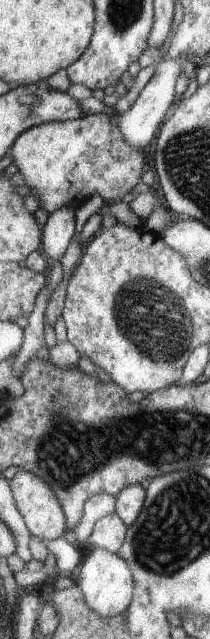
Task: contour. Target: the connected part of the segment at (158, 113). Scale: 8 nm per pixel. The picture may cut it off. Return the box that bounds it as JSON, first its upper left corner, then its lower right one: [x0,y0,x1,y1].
[79,58,183,150]

